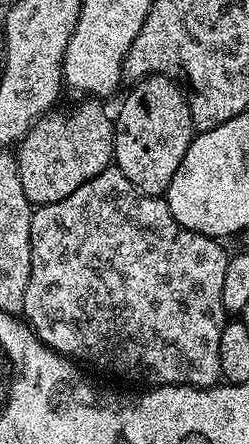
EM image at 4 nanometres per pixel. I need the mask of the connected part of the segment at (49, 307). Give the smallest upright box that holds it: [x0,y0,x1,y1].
[22,165,228,389]

